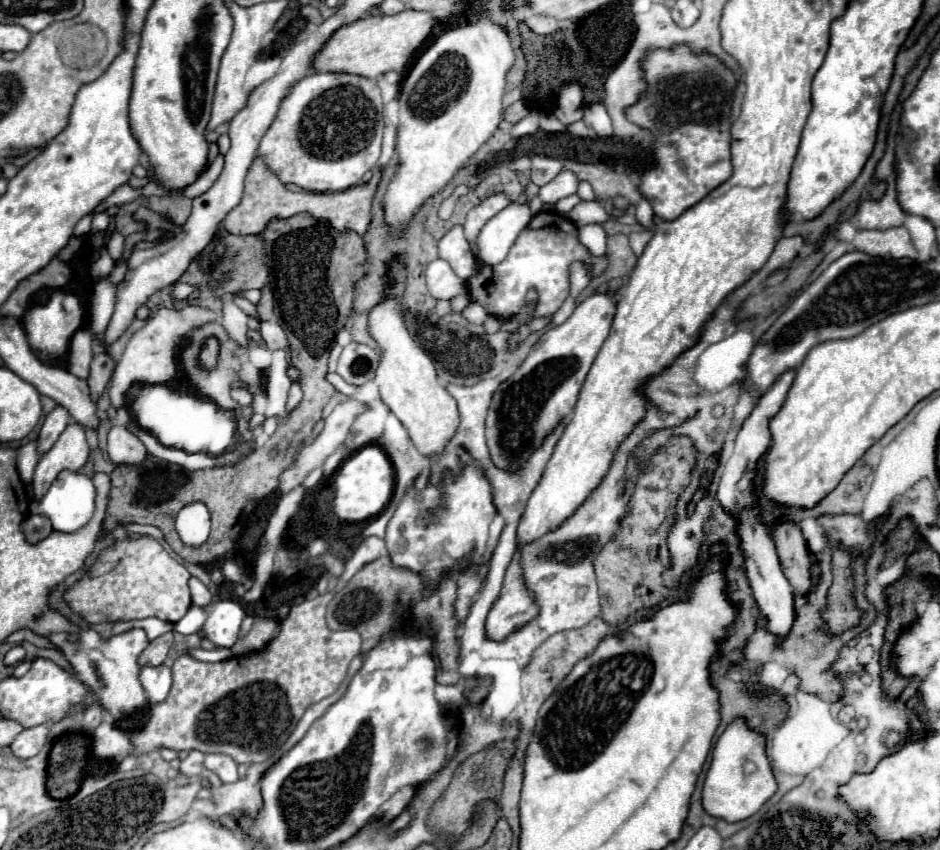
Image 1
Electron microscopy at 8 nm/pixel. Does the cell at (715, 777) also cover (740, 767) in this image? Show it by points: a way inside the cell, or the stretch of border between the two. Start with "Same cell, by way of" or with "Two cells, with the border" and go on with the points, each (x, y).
Same cell, by way of (729, 782)

